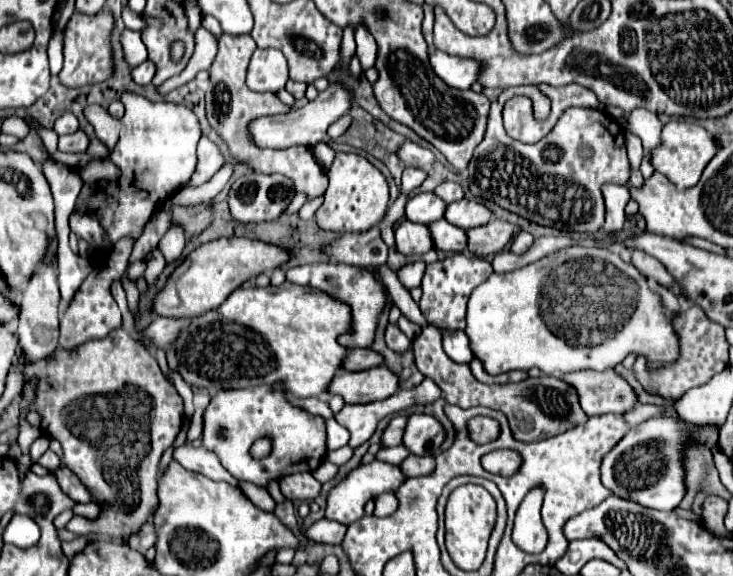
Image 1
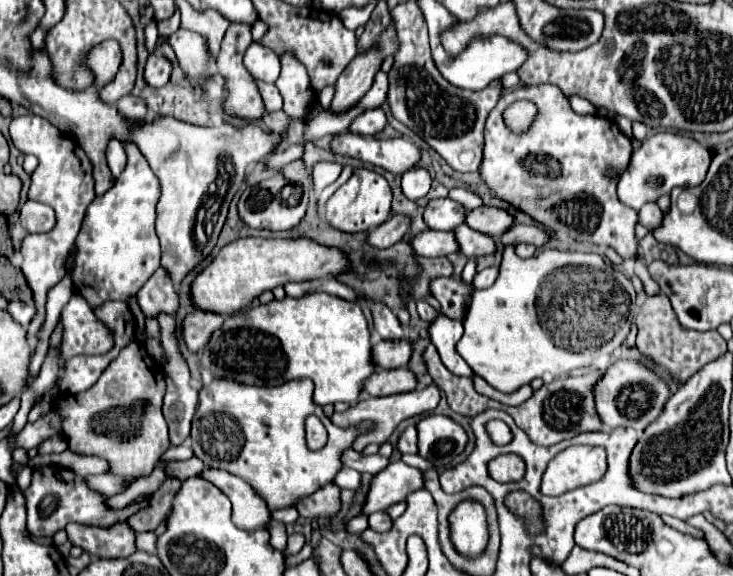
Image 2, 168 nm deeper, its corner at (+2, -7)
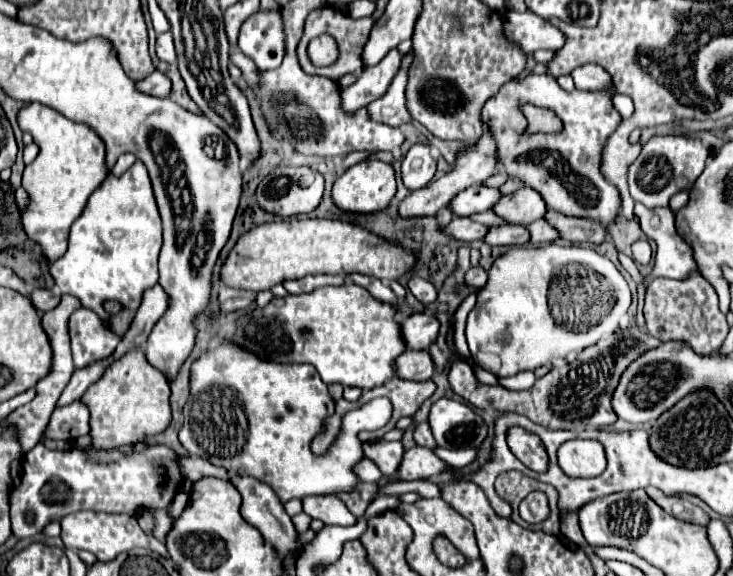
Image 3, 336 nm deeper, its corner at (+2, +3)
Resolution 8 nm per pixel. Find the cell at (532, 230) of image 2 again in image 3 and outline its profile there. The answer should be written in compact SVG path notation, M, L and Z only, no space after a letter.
M547 210L545 220L561 234L563 240L569 240L573 244L581 242L601 244L605 238L605 228L599 222L591 222L585 218L569 218L555 210Z

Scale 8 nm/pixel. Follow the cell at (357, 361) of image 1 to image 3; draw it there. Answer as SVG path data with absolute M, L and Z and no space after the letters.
M427 312L413 314L401 322L401 336L405 338L409 350L427 350L435 340L437 330L439 322Z

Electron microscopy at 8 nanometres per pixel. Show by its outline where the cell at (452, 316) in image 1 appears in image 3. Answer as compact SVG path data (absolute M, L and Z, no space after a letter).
M411 278L409 282L409 290L413 292L413 296L423 302L423 304L429 304L435 300L435 286L423 278Z

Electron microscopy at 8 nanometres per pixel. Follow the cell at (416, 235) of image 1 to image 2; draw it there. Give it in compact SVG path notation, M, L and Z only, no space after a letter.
M425 230L413 238L413 250L417 256L435 258L459 252L459 244L455 232L439 232L439 230Z

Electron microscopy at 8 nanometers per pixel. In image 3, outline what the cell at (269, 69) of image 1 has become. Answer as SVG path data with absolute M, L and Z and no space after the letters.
M259 10L245 20L239 34L239 50L263 72L277 68L285 54L281 14Z

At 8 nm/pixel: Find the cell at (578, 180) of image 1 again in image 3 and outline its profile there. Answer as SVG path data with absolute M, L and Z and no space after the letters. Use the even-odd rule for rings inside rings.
M529 74L523 80L501 86L499 94L489 98L483 106L481 118L485 126L493 130L493 138L497 138L497 156L505 172L537 190L541 198L545 198L547 208L565 216L597 220L603 226L615 222L621 208L621 196L599 172L601 148L621 122L609 92L565 92L551 74ZM525 102L553 110L563 122L561 134L525 134L527 118L521 114Z

